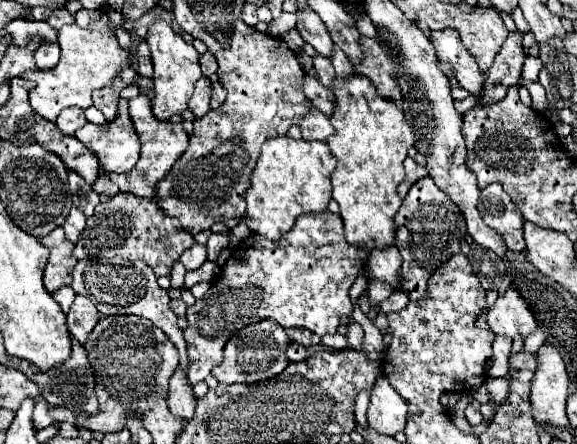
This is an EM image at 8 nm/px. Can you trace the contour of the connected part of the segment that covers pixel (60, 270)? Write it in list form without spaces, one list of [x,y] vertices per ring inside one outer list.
[[[56,227],[50,235],[42,237],[40,241],[50,249],[50,257],[44,271],[44,287],[52,293],[72,283],[72,269],[78,263],[72,255],[74,243],[66,239],[62,227]]]

